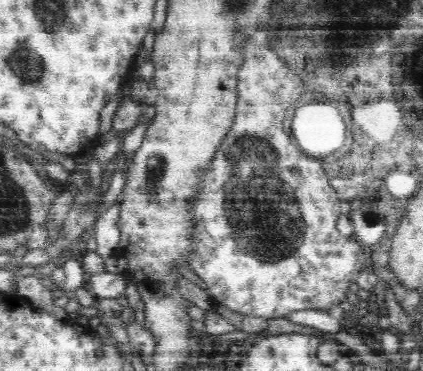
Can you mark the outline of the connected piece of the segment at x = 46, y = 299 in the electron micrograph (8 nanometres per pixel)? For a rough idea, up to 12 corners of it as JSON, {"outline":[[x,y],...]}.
{"outline":[[36,276],[17,282],[17,293],[36,309],[67,321],[67,313],[54,305],[53,294]]}

